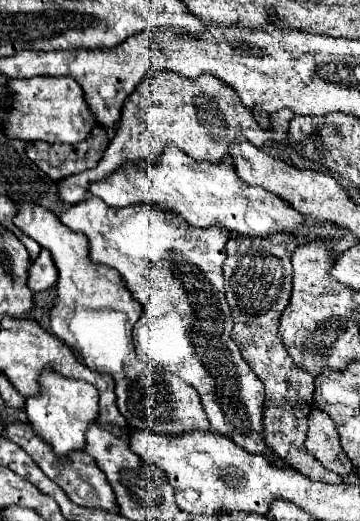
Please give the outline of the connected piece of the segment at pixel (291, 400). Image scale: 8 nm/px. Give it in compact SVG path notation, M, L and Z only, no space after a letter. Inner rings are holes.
M278 232L266 238L246 238L234 236L226 244L228 258L224 262L224 282L226 282L226 300L232 310L234 330L232 338L236 340L242 358L252 368L252 372L264 382L266 388L266 412L264 412L264 432L266 444L304 476L326 482L342 484L342 478L326 470L304 446L306 440L306 422L310 414L314 380L304 370L296 368L290 354L282 346L278 336L278 320L282 310L288 304L292 290L292 252L296 250L298 240L290 232Z

